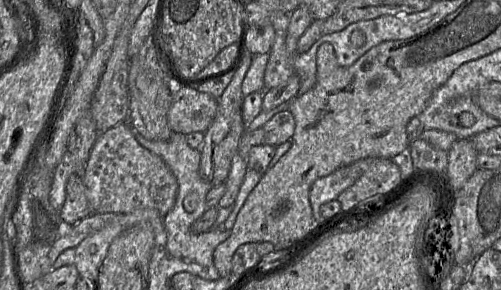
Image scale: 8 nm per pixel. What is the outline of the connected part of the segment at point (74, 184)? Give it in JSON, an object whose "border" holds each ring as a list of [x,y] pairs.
{"border":[[[70,175],[66,184],[66,198],[59,210],[60,218],[72,225],[77,224],[92,212],[85,194],[83,175]]]}

